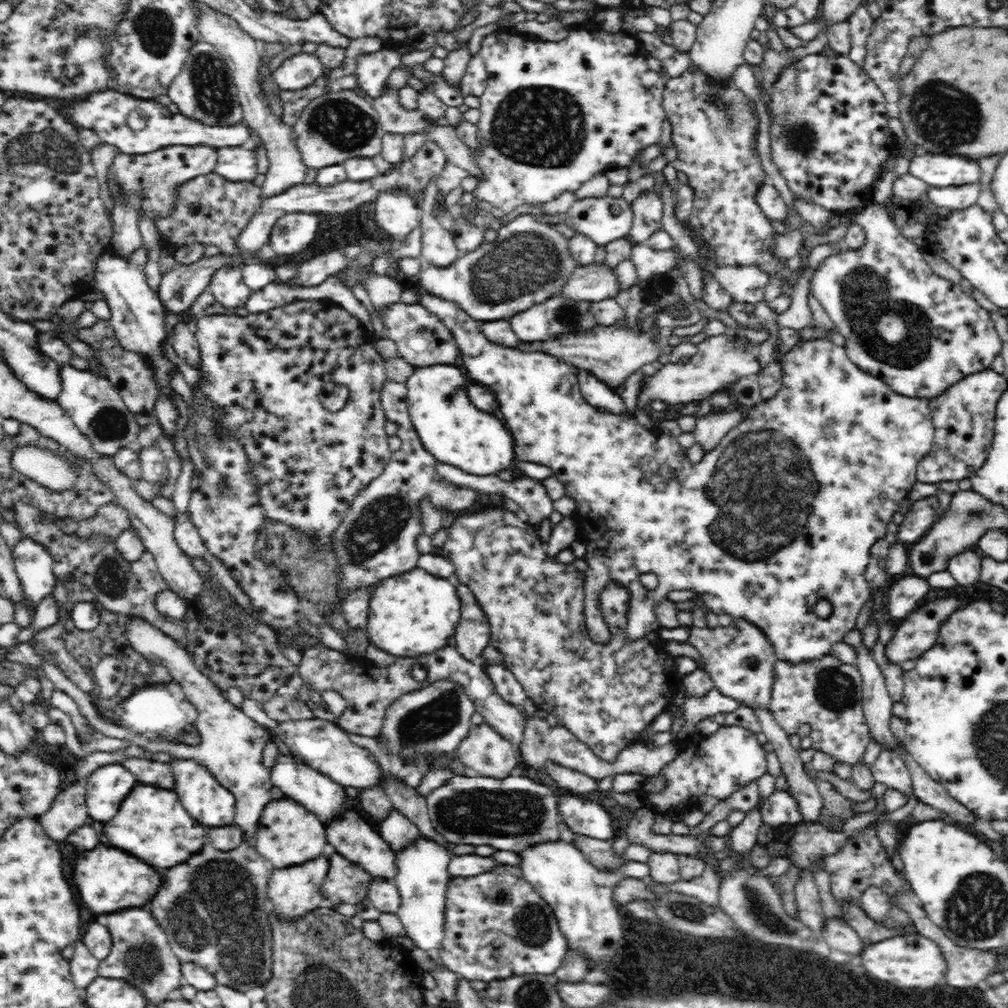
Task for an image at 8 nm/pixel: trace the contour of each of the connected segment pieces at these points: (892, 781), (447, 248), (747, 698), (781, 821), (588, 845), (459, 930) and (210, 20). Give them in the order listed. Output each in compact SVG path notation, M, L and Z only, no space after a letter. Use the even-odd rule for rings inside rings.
M883 750L870 766L874 781L890 788L901 790L904 795L913 795L911 774L907 764L896 750Z
M437 178L429 180L424 188L422 199L422 215L419 218L421 226L421 255L426 258L432 266L446 268L452 266L462 252L456 246L452 233L444 229L438 219L436 211L439 208L439 189Z
M735 619L731 625L713 629L700 629L699 626L692 624L688 627L688 639L684 643L694 646L700 651L704 659L702 668L710 675L714 687L724 696L740 700L744 706L751 709L771 712L771 698L776 680L776 666L778 666L779 660L776 658L772 644L758 627L744 621L744 619Z
M788 791L773 793L762 800L759 807L763 822L773 828L787 824L793 826L800 818Z
M577 835L575 846L583 852L583 855L598 870L616 874L620 872L630 860L623 854L616 852L611 840Z
M504 864L494 872L450 878L446 907L446 938L434 955L462 979L489 983L525 974L552 974L564 960L568 948L556 917L524 879L520 866ZM485 931L500 931L512 937L515 950L504 966L484 966L476 959L477 937Z
M202 5L201 8L203 8L200 24L202 41L212 44L226 60L237 86L238 100L240 101L240 109L242 109L242 122L260 137L264 143L264 148L266 148L269 166L268 171L264 174L262 186L264 199L283 194L294 186L300 186L308 178L309 166L304 162L302 153L296 144L293 126L286 124L280 115L274 112L269 102L266 101L262 87L260 87L258 42L242 30L231 16L218 14L206 5Z

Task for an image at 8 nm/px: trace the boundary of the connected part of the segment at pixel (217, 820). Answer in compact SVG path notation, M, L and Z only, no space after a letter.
M177 759L170 765L176 776L176 792L182 800L182 804L200 824L206 824L206 826L232 825L235 808L234 793L226 788L207 766L192 759Z

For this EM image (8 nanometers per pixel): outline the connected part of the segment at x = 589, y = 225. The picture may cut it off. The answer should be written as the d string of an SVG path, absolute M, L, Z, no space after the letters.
M584 197L561 217L565 217L568 226L592 237L599 245L624 239L633 225L631 204L622 197Z

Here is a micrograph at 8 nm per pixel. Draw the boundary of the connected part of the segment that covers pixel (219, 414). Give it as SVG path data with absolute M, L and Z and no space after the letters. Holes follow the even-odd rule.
M312 299L312 300L292 300L276 308L268 308L264 312L250 312L247 316L238 314L213 314L200 317L193 323L195 335L198 341L198 360L194 368L200 372L200 382L192 385L196 400L199 400L198 406L205 408L211 418L211 428L205 433L208 441L234 441L238 443L239 448L244 450L247 462L248 477L250 483L254 483L254 498L258 502L258 507L262 509L262 515L265 519L276 520L279 524L286 524L296 536L302 536L303 540L308 538L314 547L314 551L332 551L333 540L337 535L340 524L344 524L346 513L352 506L353 500L358 496L368 483L377 479L383 472L384 468L390 463L392 452L388 445L388 434L386 434L386 416L380 403L380 389L382 389L384 380L386 380L386 369L384 369L384 358L375 347L377 341L373 331L365 324L342 308L332 299ZM324 382L336 382L349 389L349 398L346 405L339 408L338 411L326 410L320 404L320 388Z

